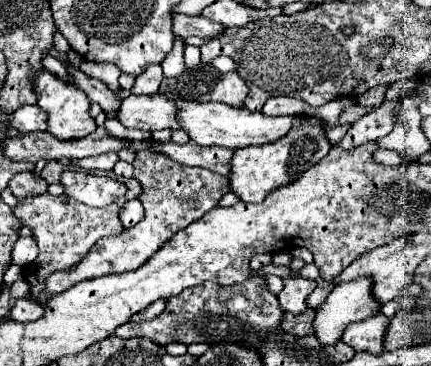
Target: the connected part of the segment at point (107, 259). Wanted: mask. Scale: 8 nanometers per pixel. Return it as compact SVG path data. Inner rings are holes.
M146 151L136 153L134 161L134 179L142 185L142 205L144 205L144 219L124 229L120 235L100 239L86 257L72 269L72 271L56 271L46 279L46 287L38 297L32 297L38 303L46 303L58 293L68 291L80 281L112 275L112 273L126 273L142 267L174 233L188 227L190 223L198 221L204 213L208 213L224 193L228 193L228 179L200 167L186 167L178 165L172 159L164 159L158 155L150 155ZM156 157L156 159L154 159Z

